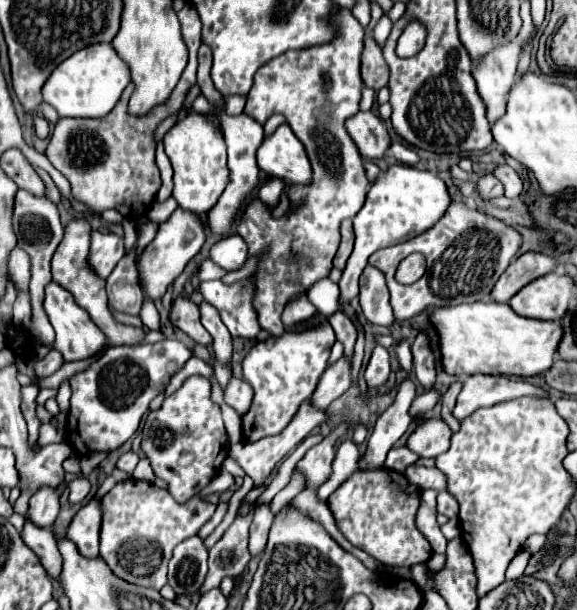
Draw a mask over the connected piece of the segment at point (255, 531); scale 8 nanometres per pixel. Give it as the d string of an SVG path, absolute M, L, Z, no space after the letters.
M270 503L258 505L258 509L254 511L252 525L250 525L250 553L252 555L258 555L264 551L272 521L274 521L274 513L270 509Z

